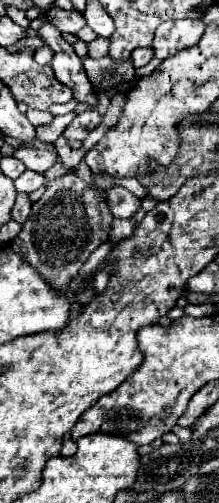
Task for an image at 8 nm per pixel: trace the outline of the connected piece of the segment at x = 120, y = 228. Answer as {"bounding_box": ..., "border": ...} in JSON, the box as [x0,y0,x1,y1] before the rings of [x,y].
{"bounding_box":[110,220,136,246],"border":[[[116,220],[116,222],[112,224],[112,232],[110,232],[110,242],[112,242],[112,246],[116,246],[122,238],[132,236],[134,228],[136,228],[136,222],[132,222],[132,220]]]}

